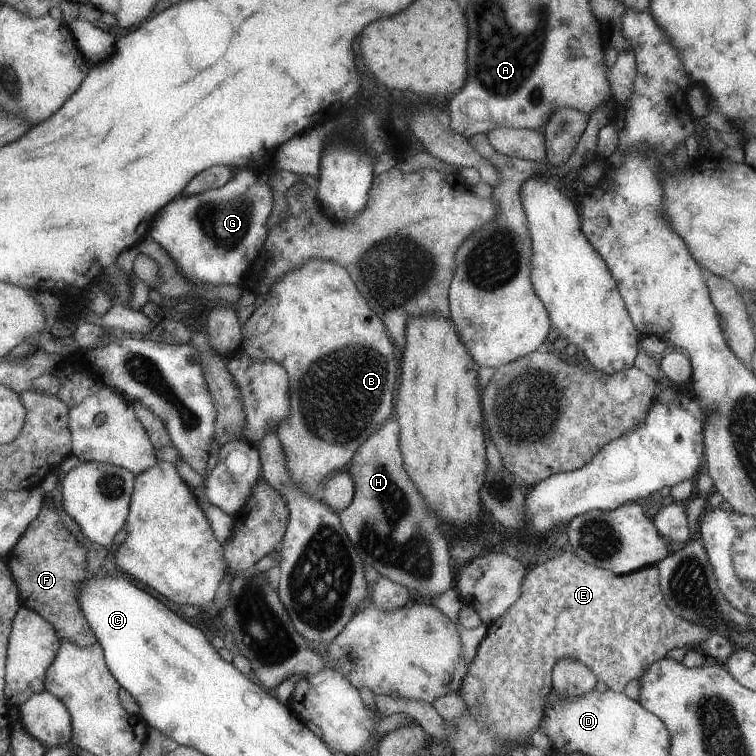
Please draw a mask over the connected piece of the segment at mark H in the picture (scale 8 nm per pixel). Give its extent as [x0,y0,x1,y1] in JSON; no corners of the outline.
[338,418,453,605]

